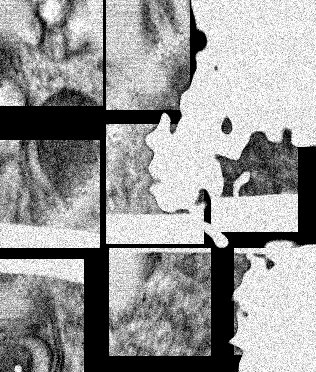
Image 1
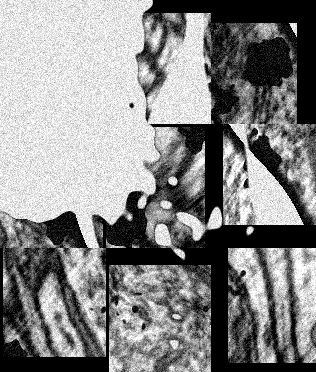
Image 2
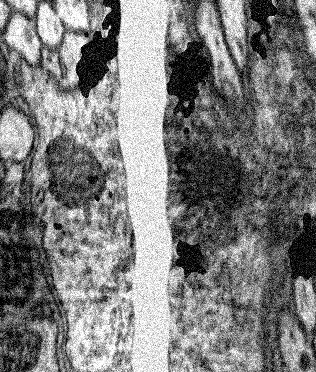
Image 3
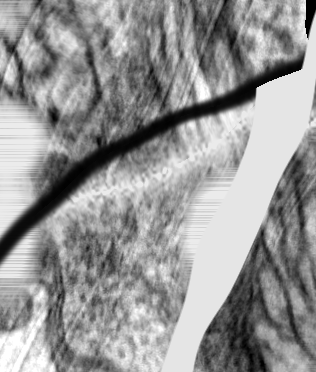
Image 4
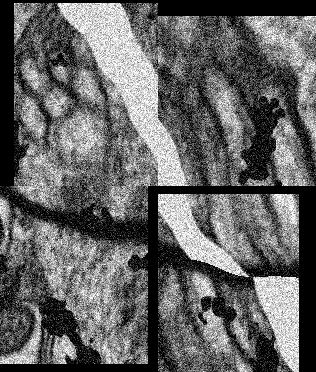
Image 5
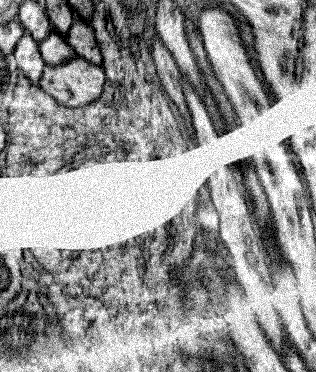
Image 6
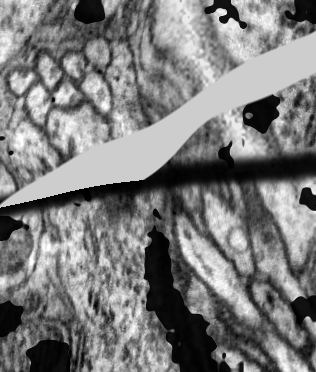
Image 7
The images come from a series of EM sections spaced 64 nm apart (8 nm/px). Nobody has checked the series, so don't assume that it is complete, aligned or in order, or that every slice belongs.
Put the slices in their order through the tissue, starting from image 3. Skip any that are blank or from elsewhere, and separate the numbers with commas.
3, 1, 4, 2, 6, 5, 7

